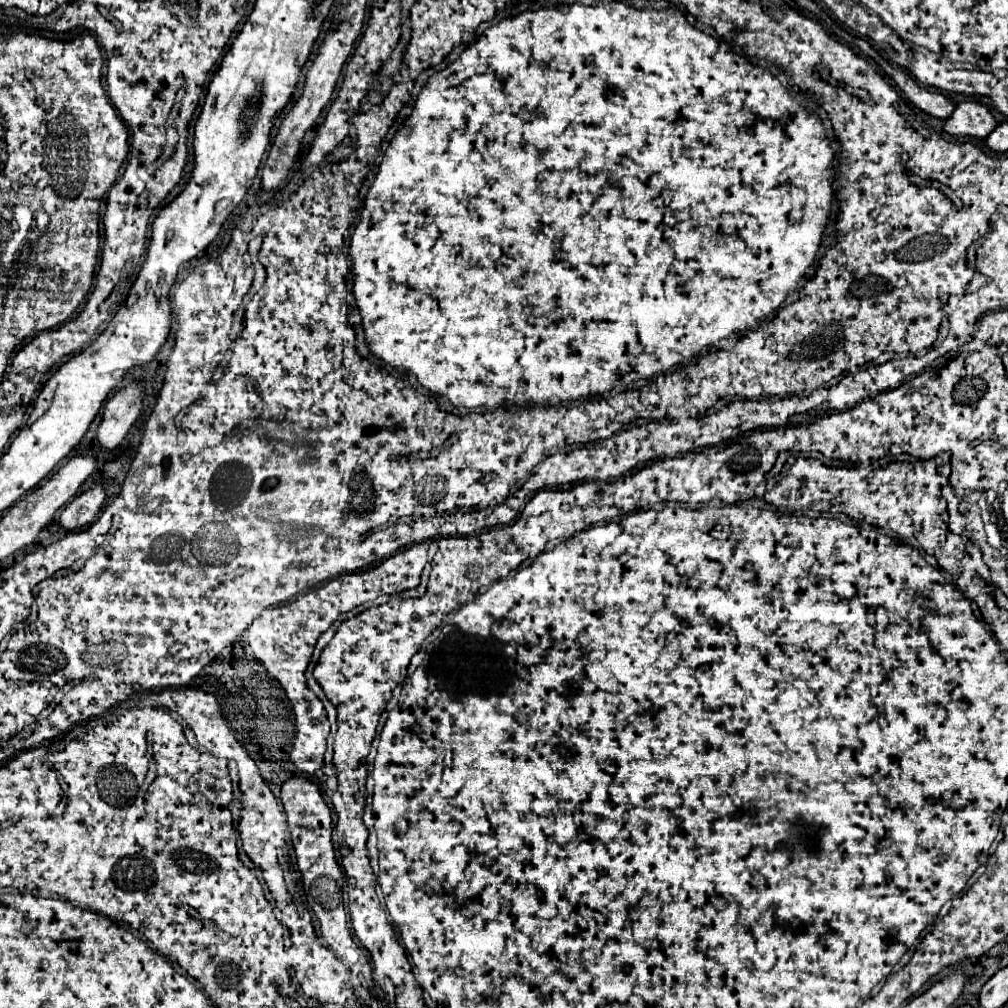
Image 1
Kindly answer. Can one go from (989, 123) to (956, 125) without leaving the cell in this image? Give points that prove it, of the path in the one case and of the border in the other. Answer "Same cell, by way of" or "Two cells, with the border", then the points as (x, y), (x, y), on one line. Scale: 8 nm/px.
Same cell, by way of (965, 128)

